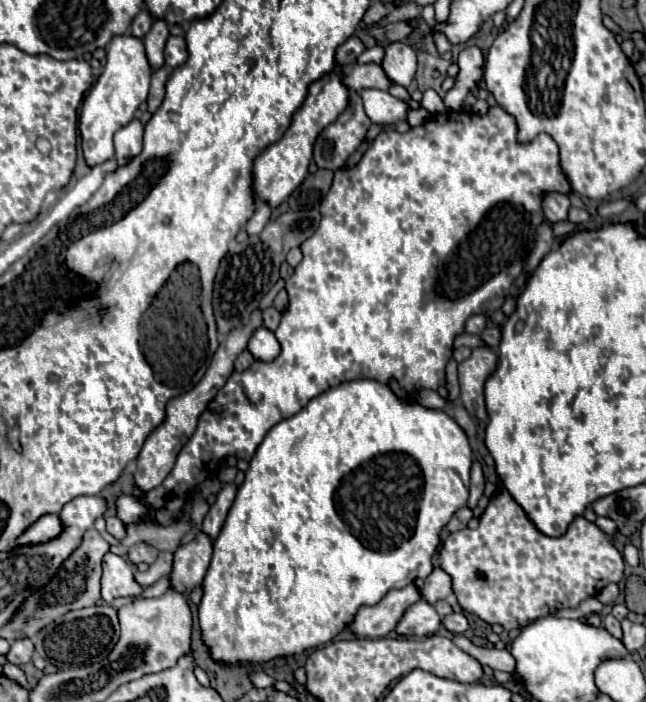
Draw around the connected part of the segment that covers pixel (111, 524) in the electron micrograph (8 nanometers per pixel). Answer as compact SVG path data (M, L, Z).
M112 516L112 518L106 518L106 530L112 534L112 536L120 536L120 540L122 538L126 538L126 528L124 528L124 524L116 518L116 516Z

